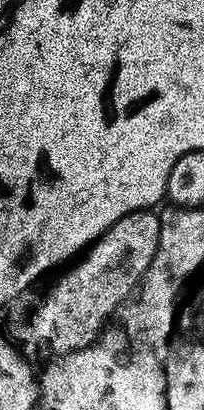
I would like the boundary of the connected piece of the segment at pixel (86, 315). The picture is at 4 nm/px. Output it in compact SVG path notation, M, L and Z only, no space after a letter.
M145 210L126 214L121 220L114 222L114 226L110 226L110 230L106 230L101 234L93 244L88 245L83 255L67 269L69 272L65 276L58 277L49 286L48 293L41 298L40 305L32 312L30 325L36 335L51 348L52 352L56 354L61 354L61 352L73 354L82 351L83 348L91 348L99 341L96 339L99 338L100 331L107 326L108 319L128 299L129 303L133 299L134 293L139 289L146 270L158 250L159 233L160 217L155 211Z

